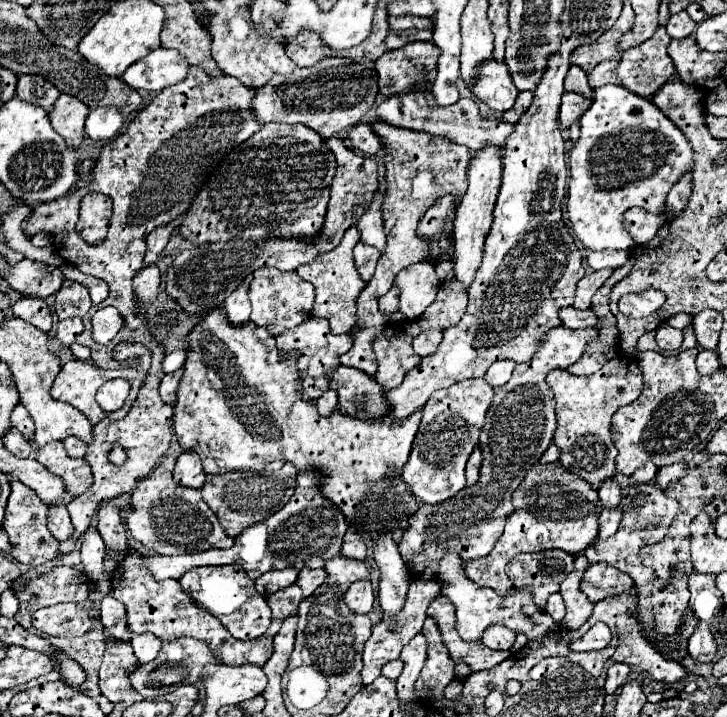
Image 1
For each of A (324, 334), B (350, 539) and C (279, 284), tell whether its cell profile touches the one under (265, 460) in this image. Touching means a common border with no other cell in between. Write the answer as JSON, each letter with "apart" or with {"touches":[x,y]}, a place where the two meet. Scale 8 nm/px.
{"A":{"touches":[297,368]},"B":{"touches":[358,531]},"C":{"touches":[262,326]}}

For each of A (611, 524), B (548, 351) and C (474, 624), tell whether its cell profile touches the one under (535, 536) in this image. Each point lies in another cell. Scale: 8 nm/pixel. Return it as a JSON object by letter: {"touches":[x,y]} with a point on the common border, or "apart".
{"A":{"touches":[598,525]},"B":{"touches":[506,518]},"C":{"touches":[481,585]}}

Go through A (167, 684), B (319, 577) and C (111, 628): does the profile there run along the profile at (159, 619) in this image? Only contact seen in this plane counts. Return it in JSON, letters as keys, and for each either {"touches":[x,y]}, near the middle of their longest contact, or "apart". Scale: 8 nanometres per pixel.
{"A":{"touches":[198,639]},"B":{"touches":[300,589]},"C":{"touches":[124,609]}}

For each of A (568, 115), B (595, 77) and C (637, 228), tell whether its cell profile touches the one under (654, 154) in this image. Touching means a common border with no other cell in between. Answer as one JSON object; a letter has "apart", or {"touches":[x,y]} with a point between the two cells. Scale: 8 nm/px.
{"A":{"touches":[586,110]},"B":{"touches":[606,84]},"C":{"touches":[626,226]}}

